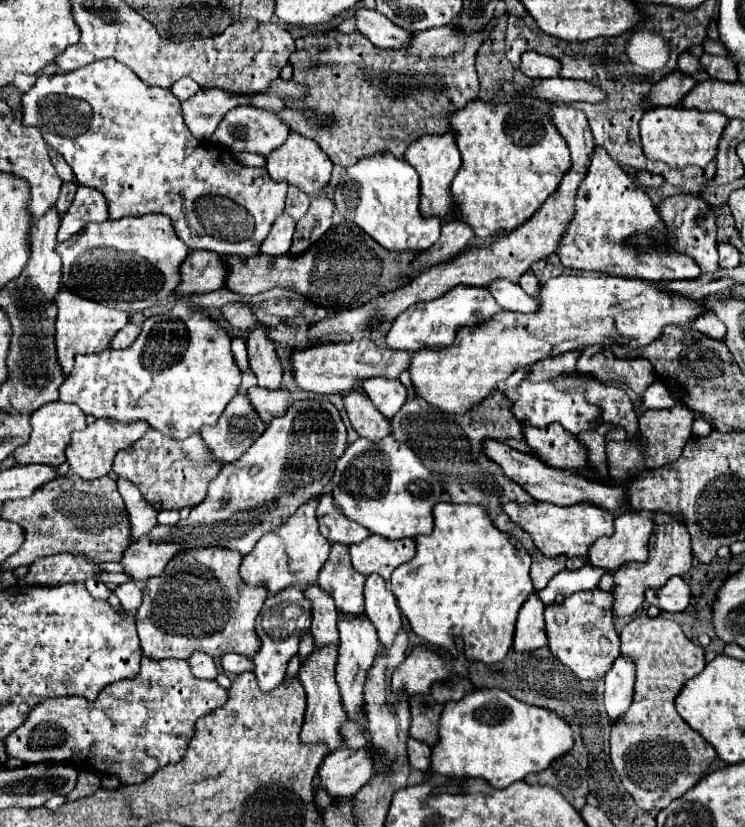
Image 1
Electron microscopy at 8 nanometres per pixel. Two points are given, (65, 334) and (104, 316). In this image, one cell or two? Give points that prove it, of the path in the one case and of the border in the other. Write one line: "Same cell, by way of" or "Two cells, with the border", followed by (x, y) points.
Same cell, by way of (83, 326)

